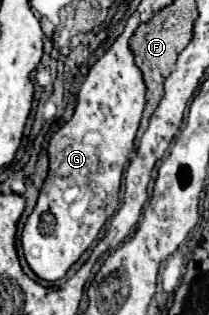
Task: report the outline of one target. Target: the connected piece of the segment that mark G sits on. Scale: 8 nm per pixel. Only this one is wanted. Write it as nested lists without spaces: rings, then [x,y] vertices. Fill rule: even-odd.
[[[129,19],[125,31],[111,49],[89,69],[79,89],[73,117],[49,143],[49,177],[41,187],[37,207],[23,229],[25,259],[33,273],[45,281],[65,277],[119,205],[123,167],[133,151],[133,141],[145,109],[147,87],[139,67],[131,69],[133,51],[129,47],[129,39],[139,25],[141,23],[135,23],[135,19]],[[73,185],[79,185],[81,191],[75,201],[69,203],[65,191]]]

